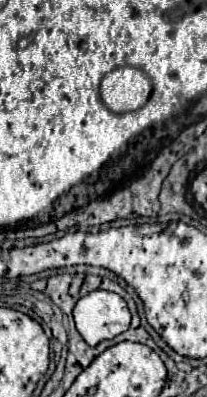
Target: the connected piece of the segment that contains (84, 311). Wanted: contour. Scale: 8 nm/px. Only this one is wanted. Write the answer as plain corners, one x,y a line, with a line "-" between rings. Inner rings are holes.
95,290
83,296
73,308
73,318
79,334
89,346
115,338
131,324
127,302
107,290

